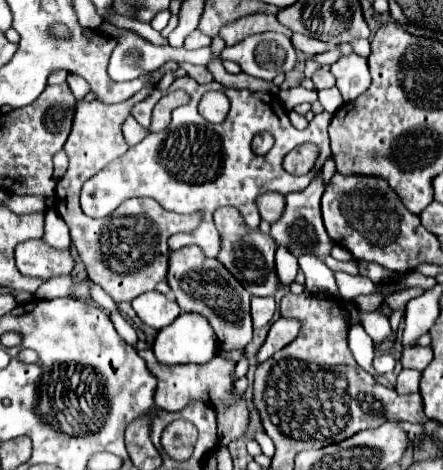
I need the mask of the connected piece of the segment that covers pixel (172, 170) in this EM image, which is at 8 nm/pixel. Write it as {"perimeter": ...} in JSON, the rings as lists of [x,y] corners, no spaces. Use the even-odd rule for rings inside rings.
{"perimeter":[[[182,76],[182,78],[176,78],[168,90],[160,90],[158,86],[154,86],[150,96],[142,104],[132,108],[132,116],[136,118],[136,122],[148,128],[154,104],[166,92],[172,92],[178,88],[190,94],[190,102],[172,112],[170,126],[162,132],[148,132],[146,138],[138,142],[136,146],[130,146],[128,152],[120,160],[112,162],[100,174],[88,180],[81,190],[80,205],[83,212],[92,218],[110,215],[122,200],[132,198],[132,196],[152,198],[164,210],[178,212],[178,214],[192,214],[192,212],[202,210],[204,212],[202,228],[196,228],[190,234],[174,234],[168,240],[168,248],[178,250],[182,246],[196,244],[202,248],[204,256],[214,258],[220,250],[220,236],[212,222],[214,210],[218,210],[220,206],[236,206],[242,212],[248,230],[256,230],[260,224],[260,214],[256,208],[258,196],[266,192],[278,192],[286,196],[290,192],[304,190],[316,176],[316,171],[323,167],[325,161],[333,158],[328,130],[326,130],[333,114],[326,111],[316,114],[312,124],[306,130],[296,130],[288,120],[288,112],[282,108],[282,104],[278,102],[274,94],[224,88],[218,82],[198,84],[190,76]],[[208,90],[224,90],[230,100],[230,112],[222,124],[210,124],[198,114],[198,102]],[[264,130],[272,132],[276,142],[268,154],[258,156],[252,152],[250,142],[254,134],[264,132]],[[304,142],[312,142],[320,150],[315,169],[310,174],[292,176],[282,168],[282,160],[288,154],[288,150]]]}

